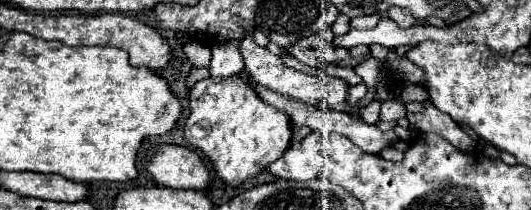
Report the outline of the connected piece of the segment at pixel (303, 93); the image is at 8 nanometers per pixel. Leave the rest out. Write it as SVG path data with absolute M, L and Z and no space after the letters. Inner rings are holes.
M247 33L243 37L239 51L241 51L243 61L245 61L245 71L249 73L251 81L255 81L259 85L265 85L265 87L269 87L269 89L273 89L285 97L291 97L295 101L307 101L309 105L317 105L321 101L327 101L331 107L335 107L335 105L347 101L347 83L345 81L331 77L331 75L305 75L301 71L285 67L277 55L273 55L265 47L255 45L251 33Z

